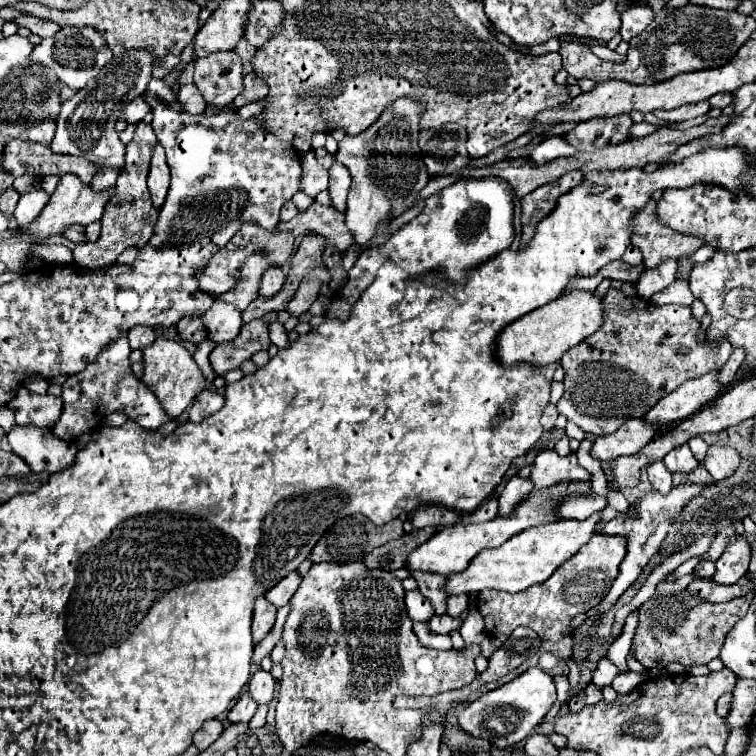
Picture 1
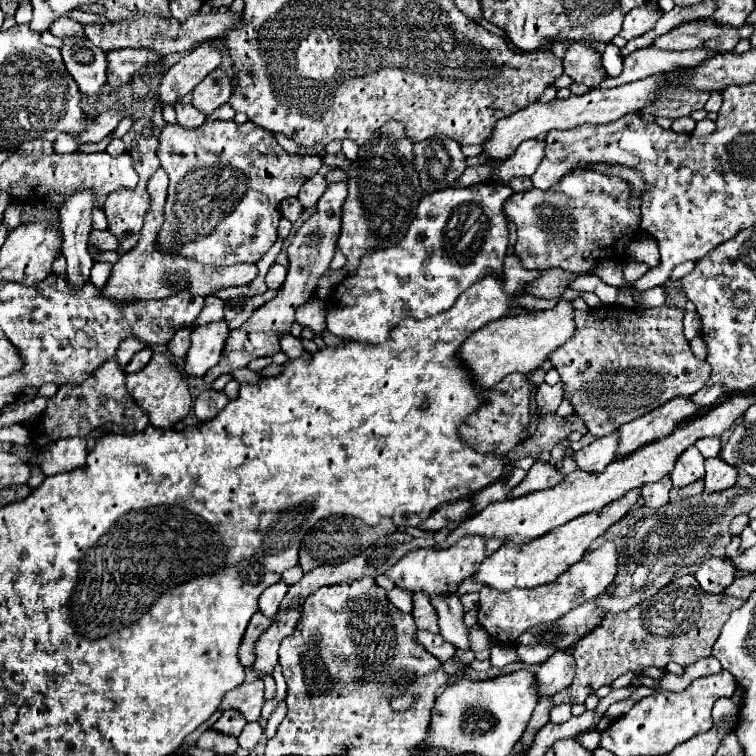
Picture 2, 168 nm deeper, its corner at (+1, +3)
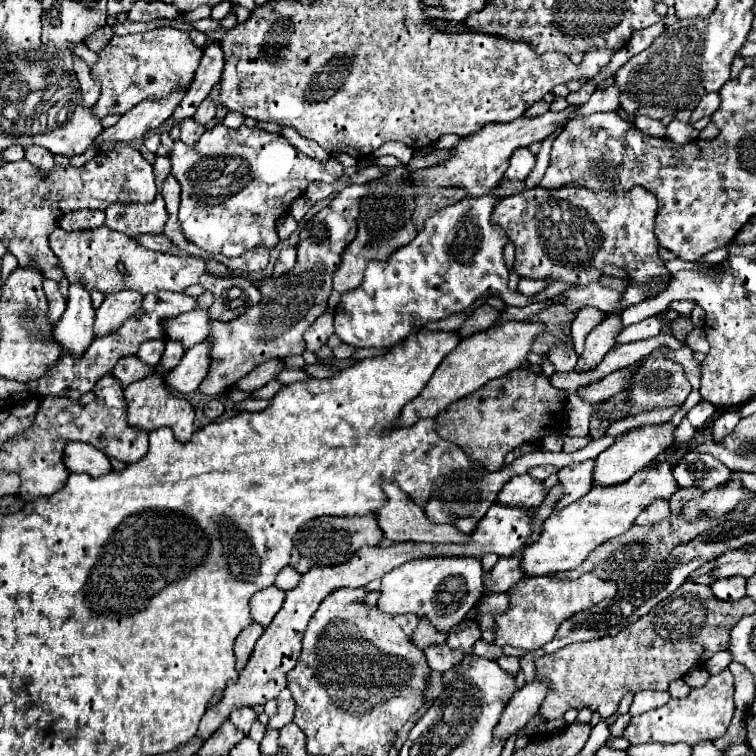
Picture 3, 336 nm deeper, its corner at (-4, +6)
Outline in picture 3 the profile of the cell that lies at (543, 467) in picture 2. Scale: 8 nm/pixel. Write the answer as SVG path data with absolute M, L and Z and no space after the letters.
M518 474L518 476L512 476L510 482L504 484L496 502L502 506L538 508L544 498L546 498L546 492L540 480L532 478L530 474Z

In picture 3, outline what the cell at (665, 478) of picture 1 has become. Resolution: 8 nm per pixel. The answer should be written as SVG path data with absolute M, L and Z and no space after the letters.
M656 500L656 502L652 502L652 504L636 518L636 524L638 524L638 526L654 526L654 524L666 520L668 516L670 516L668 500Z

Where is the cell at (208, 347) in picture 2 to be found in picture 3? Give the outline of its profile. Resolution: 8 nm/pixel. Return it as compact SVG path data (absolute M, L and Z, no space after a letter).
M204 340L202 344L196 344L196 348L188 350L182 356L180 364L164 376L164 382L168 388L180 394L190 394L200 386L206 372L208 372L208 342Z

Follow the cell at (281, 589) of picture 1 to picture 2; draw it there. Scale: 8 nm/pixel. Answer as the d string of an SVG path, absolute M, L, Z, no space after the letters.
M279 581L279 583L271 585L267 591L263 591L261 597L259 597L259 611L267 617L275 617L275 613L279 609L279 603L287 595L287 589L289 589L289 585Z

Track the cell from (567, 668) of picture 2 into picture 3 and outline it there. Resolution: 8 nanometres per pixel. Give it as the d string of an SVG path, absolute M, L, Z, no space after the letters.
M532 680L522 690L518 690L502 710L502 716L494 730L494 738L508 740L514 734L518 734L518 730L524 728L528 720L538 712L540 704L544 702L544 696L546 688L538 680Z

